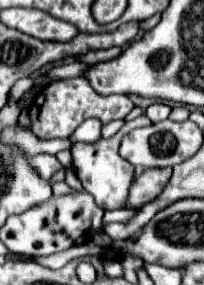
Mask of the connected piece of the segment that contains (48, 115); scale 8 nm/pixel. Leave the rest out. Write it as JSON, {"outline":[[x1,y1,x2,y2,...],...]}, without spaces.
{"outline":[[71,78,65,82,53,82,49,88,43,88,35,97,29,108,31,132,39,138,69,138,73,130,87,118,99,118,103,124,125,118,133,110,133,102,127,95,112,94,99,96,87,84,85,78]]}

